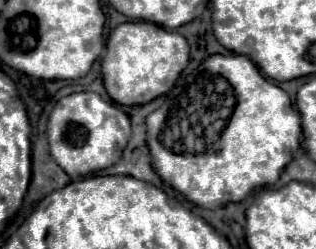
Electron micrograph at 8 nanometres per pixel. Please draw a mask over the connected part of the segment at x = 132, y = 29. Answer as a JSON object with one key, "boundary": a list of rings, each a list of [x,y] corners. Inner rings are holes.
{"boundary":[[[155,23],[117,25],[107,39],[107,55],[101,71],[109,97],[119,105],[145,105],[167,93],[189,63],[189,43],[183,35],[167,31]]]}

